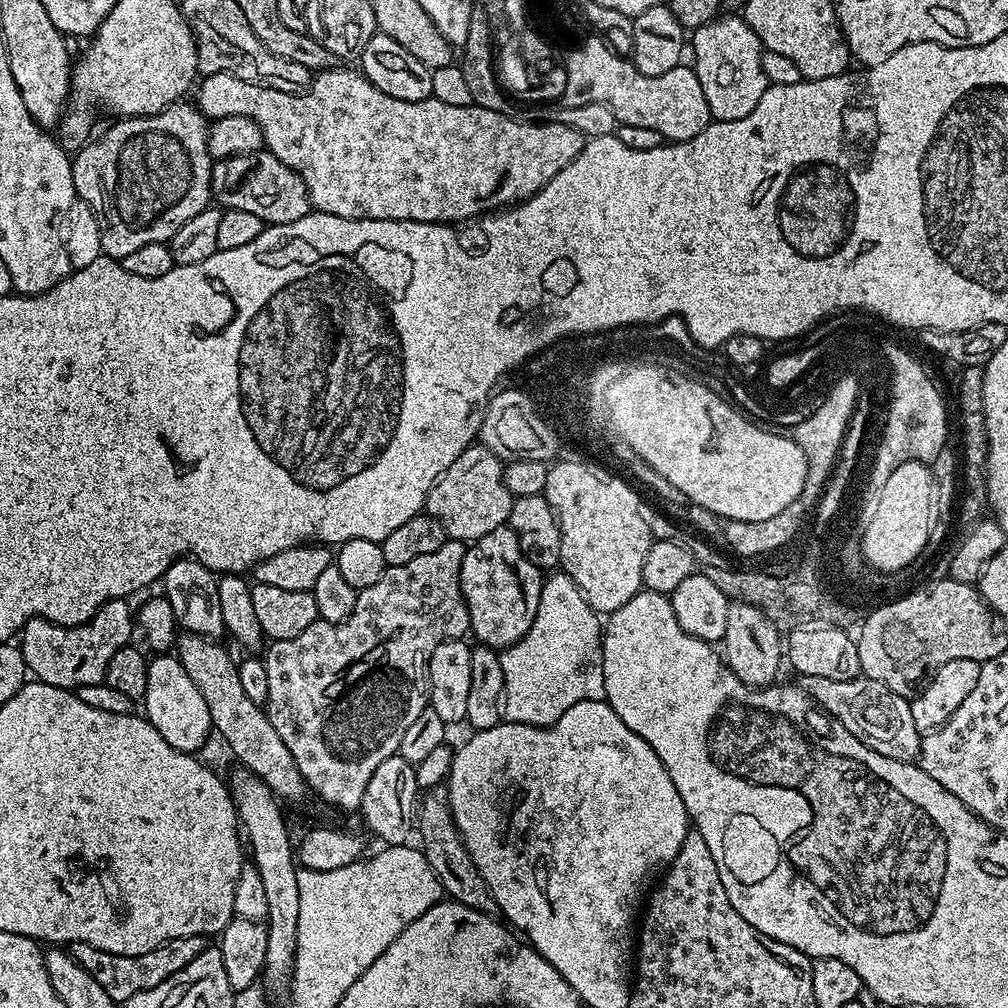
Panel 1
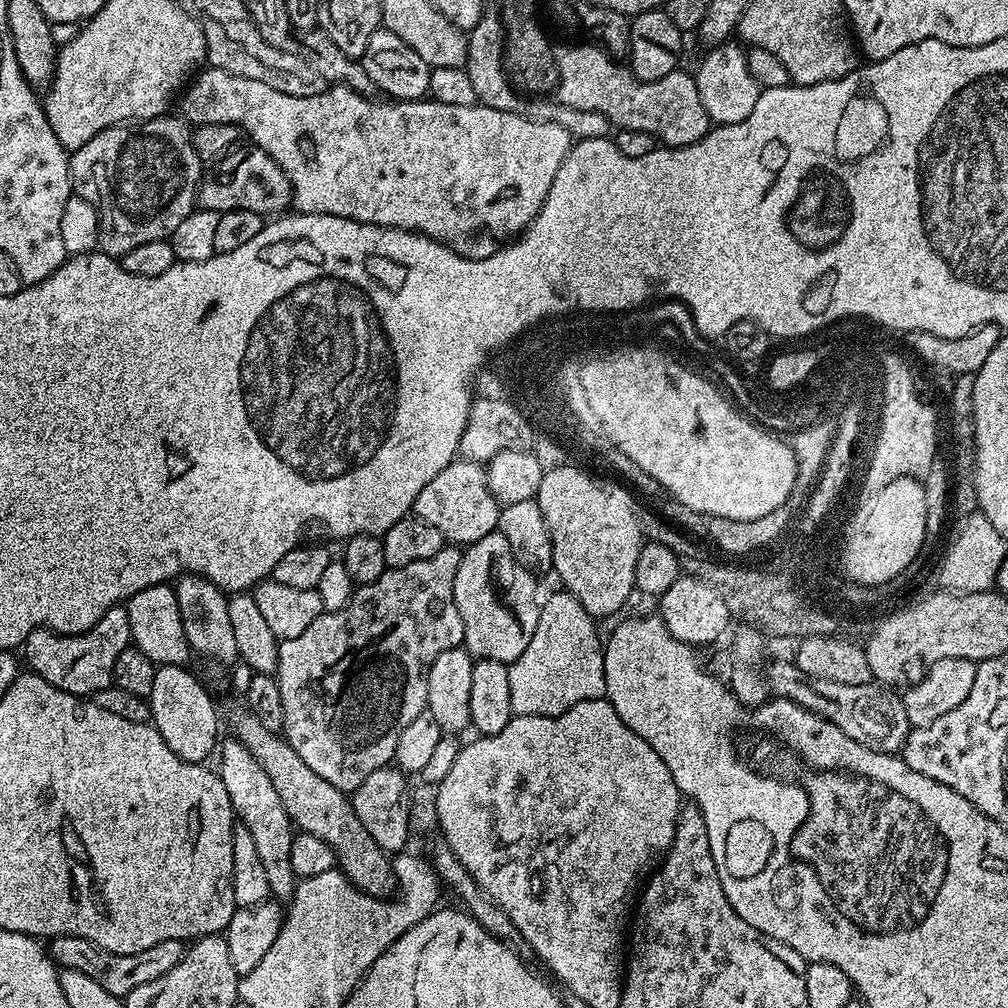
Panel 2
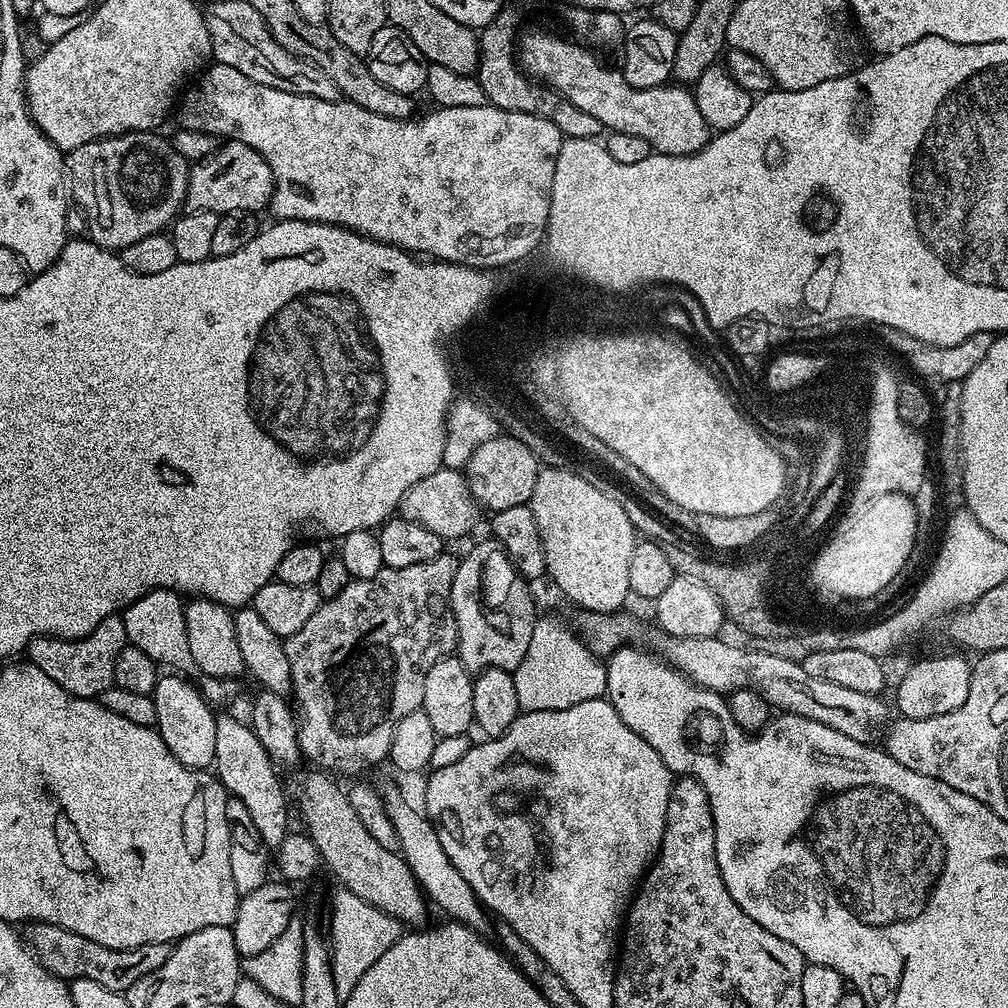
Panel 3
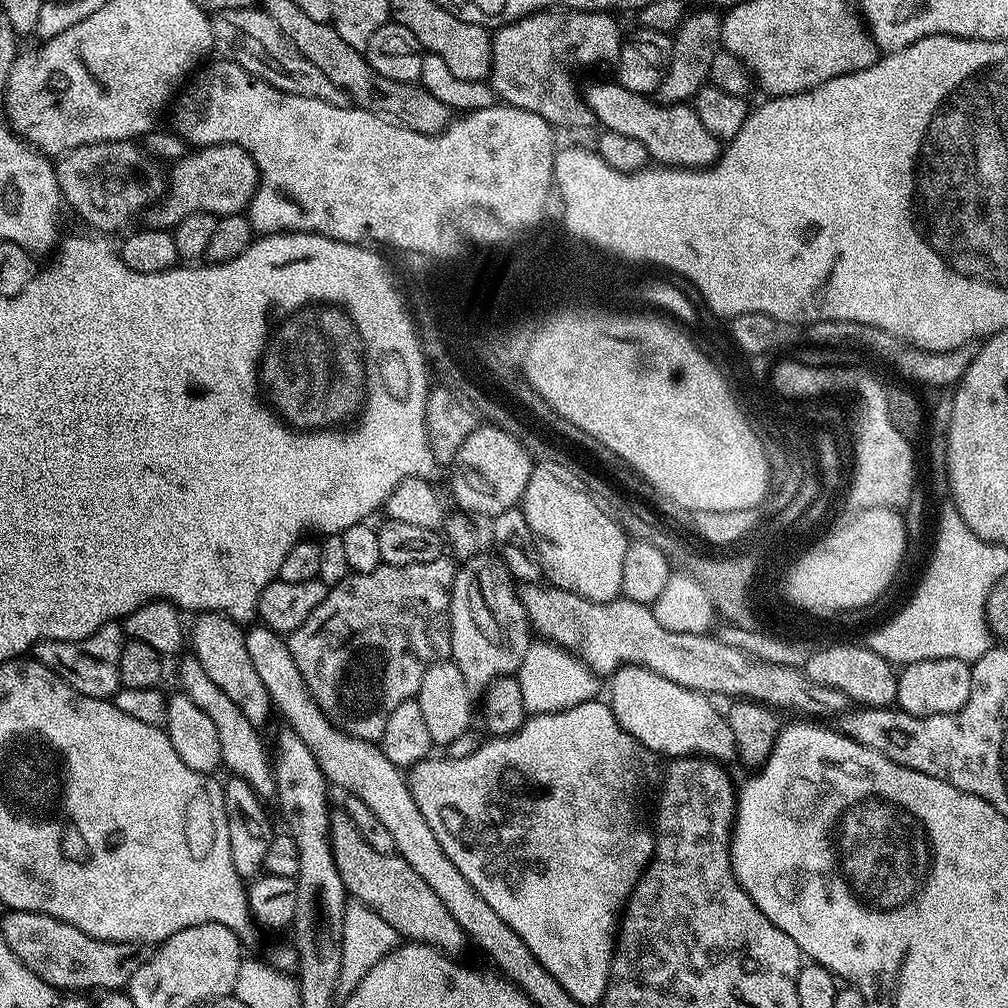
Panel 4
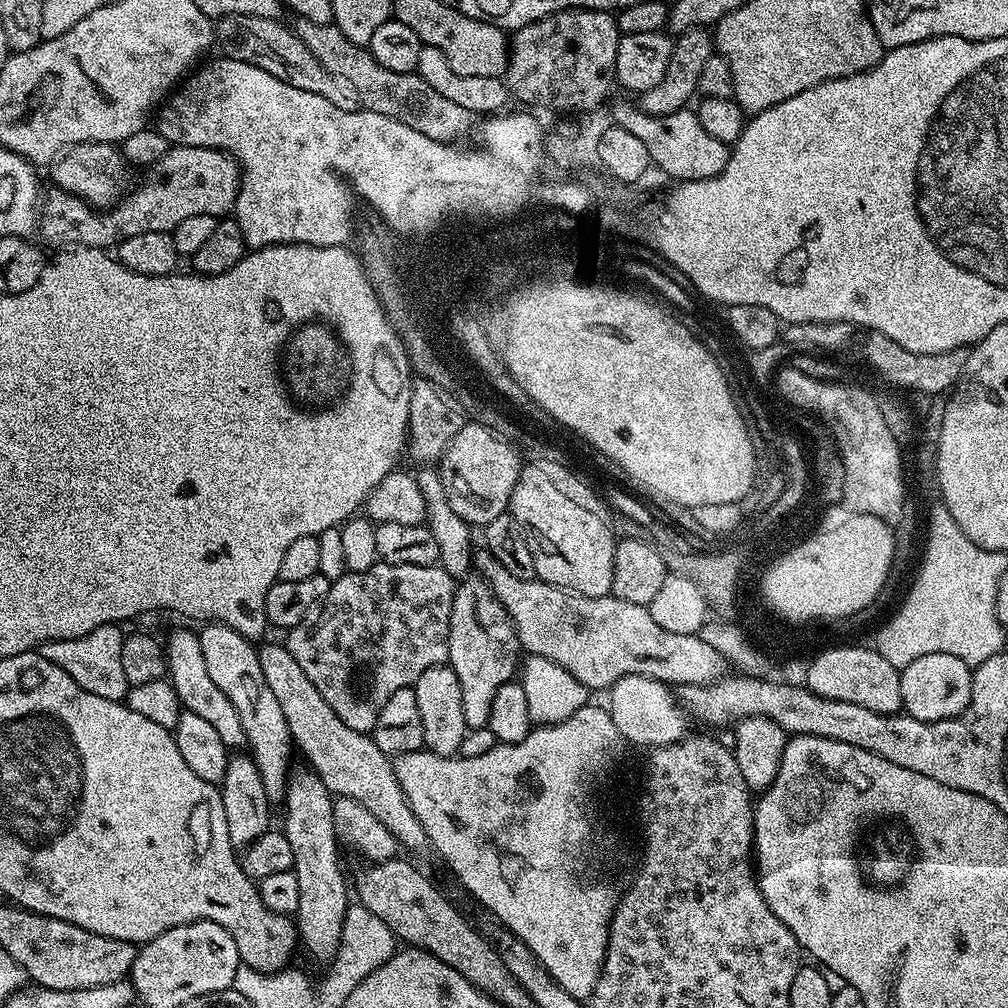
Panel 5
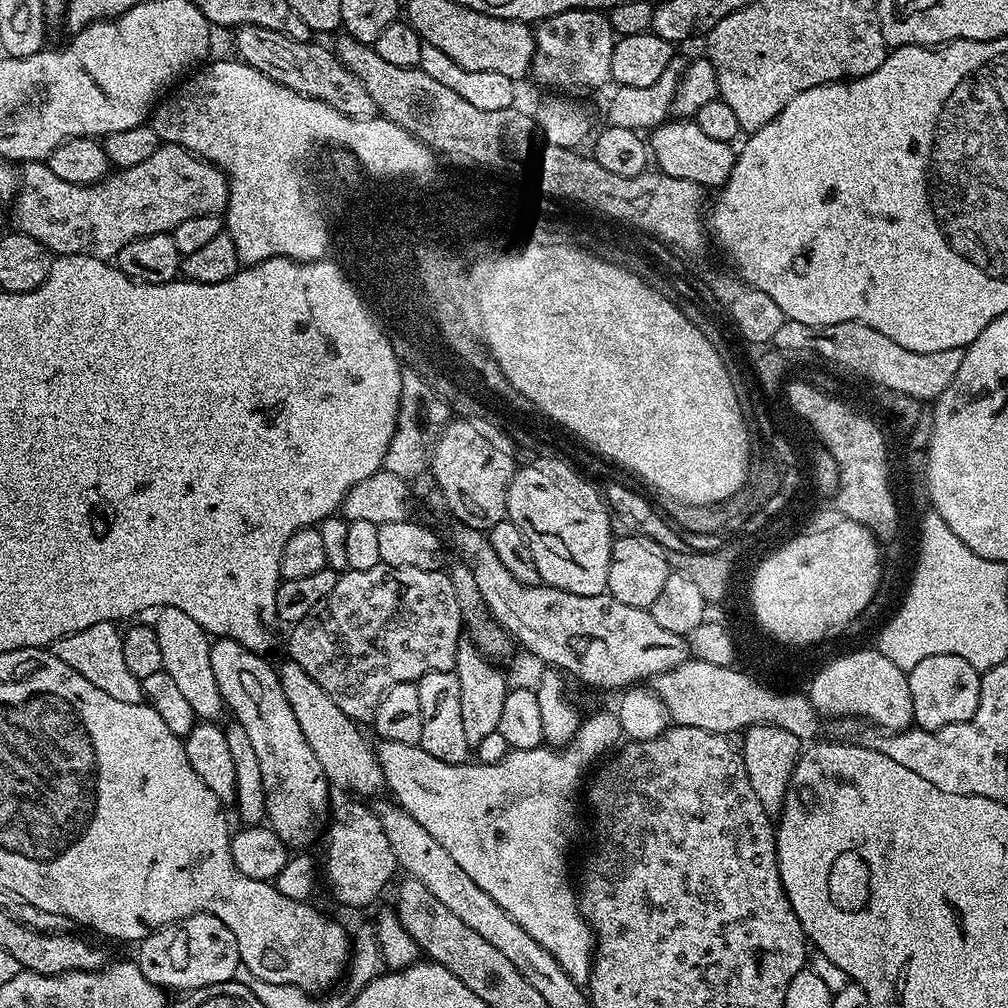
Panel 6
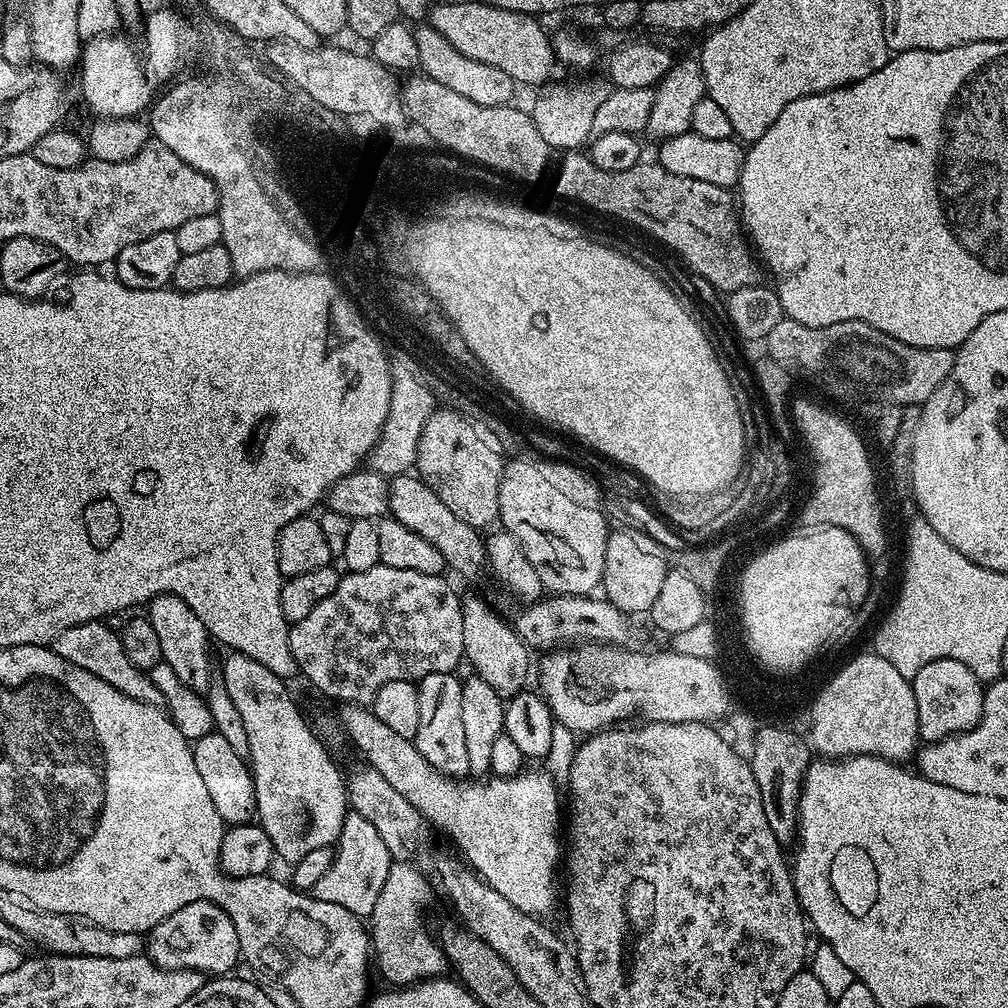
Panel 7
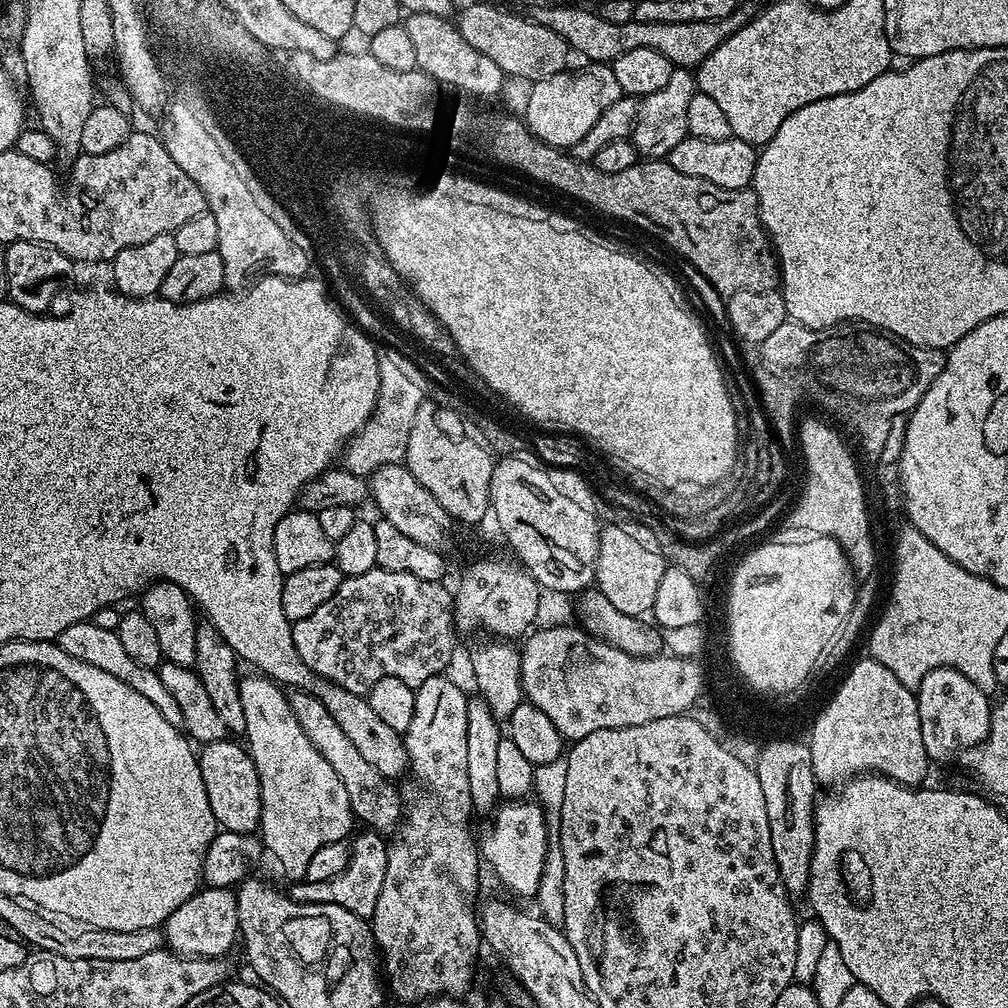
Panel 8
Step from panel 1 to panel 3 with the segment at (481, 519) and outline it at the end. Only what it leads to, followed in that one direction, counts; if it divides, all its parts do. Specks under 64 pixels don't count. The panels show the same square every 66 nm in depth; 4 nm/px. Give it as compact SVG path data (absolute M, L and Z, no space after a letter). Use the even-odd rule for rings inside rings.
M437 466L422 478L422 482L414 482L414 486L406 490L398 512L404 519L418 522L418 526L426 526L426 530L438 534L446 542L452 542L462 539L475 526L478 505L470 494L463 471Z

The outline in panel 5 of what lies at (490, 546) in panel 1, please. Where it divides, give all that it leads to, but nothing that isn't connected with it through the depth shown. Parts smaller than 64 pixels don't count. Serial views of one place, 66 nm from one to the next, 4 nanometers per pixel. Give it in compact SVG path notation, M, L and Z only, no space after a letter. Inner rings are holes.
M479 574L469 575L456 585L456 597L452 603L450 614L450 638L448 639L447 667L458 674L458 686L462 686L462 718L466 718L469 729L486 728L490 718L490 710L494 706L494 698L502 685L509 683L512 676L517 675L522 664L522 649L516 627L512 625L510 614L502 606L502 602L492 593L492 587Z

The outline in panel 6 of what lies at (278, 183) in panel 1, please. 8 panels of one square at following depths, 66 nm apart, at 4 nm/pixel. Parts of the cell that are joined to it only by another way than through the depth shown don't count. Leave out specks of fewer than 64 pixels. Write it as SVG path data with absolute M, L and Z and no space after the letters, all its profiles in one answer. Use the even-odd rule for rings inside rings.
M167 142L161 143L158 150L154 150L154 154L150 154L150 158L146 158L146 162L138 162L138 166L130 166L113 171L111 174L104 177L98 186L91 184L75 184L74 182L66 182L62 178L58 178L58 174L54 174L54 170L50 170L45 161L27 161L20 172L19 188L13 199L11 210L14 214L15 229L19 232L29 234L32 228L36 228L36 241L42 242L54 254L61 256L93 256L99 260L111 261L120 251L122 246L126 246L130 242L134 242L138 238L146 238L150 234L162 234L163 232L172 233L178 225L186 222L186 218L198 218L198 214L210 214L211 216L220 216L228 211L228 177L224 175L224 171L211 164L208 160L203 160L201 156L195 156L193 152L188 152L181 144L170 144ZM50 198L60 198L60 202L64 202L64 206L74 206L74 208L66 208L66 210L76 210L80 214L50 214Z

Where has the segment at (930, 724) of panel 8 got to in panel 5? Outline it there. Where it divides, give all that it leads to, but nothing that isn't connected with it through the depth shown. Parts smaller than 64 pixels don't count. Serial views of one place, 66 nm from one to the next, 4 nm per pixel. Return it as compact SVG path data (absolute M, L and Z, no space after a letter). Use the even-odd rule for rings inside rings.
M922 654L904 668L899 669L902 686L903 711L922 722L938 722L954 718L968 709L972 700L973 669L954 654Z

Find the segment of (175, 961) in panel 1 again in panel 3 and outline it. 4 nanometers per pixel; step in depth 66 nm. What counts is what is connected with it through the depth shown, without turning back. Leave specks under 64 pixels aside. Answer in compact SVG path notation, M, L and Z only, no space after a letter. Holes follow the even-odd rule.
M29 923L22 932L23 939L36 956L38 963L58 979L71 982L78 978L86 978L90 982L98 982L98 986L106 986L106 990L127 993L138 978L144 978L162 962L166 962L170 951L166 944L147 944L134 946L130 950L114 950L110 946L98 946L98 942L90 942L90 938L82 938L82 934L74 934L57 924Z

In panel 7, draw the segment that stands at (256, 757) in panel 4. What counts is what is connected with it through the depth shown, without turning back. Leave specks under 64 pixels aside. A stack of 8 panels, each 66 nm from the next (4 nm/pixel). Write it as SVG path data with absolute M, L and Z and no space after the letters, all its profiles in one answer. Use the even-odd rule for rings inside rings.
M156 596L146 605L146 615L150 626L158 633L158 642L162 646L162 663L174 669L174 674L190 690L204 694L214 682L212 676L212 664L208 661L208 644L210 637L206 626L198 619L198 614L182 602L177 596Z

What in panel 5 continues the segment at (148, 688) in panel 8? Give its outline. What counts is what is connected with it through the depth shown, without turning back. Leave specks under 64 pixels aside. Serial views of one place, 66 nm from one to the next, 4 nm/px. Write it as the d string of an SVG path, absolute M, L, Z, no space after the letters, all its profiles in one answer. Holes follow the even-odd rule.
M116 624L98 626L98 630L90 630L90 634L82 634L78 638L51 640L41 644L38 651L42 658L54 662L54 666L62 666L82 690L90 690L90 694L98 694L98 698L110 698L123 701L128 695L129 682L122 670L123 631L119 632Z

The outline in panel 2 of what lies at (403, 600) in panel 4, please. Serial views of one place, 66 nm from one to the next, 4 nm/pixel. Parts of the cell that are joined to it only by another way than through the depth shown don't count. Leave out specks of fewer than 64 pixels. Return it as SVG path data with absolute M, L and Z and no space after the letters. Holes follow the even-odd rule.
M445 546L442 550L438 550L438 554L434 554L434 558L422 558L422 562L410 562L410 566L398 566L397 568L385 568L384 573L374 582L359 585L353 591L352 597L346 606L342 606L336 612L321 612L318 618L314 618L314 622L310 622L310 626L306 626L306 630L302 630L302 634L298 634L298 638L290 638L289 640L279 641L280 649L278 650L278 662L276 663L275 678L278 682L278 694L282 700L282 722L284 723L282 735L288 741L289 746L294 750L294 754L298 754L298 758L302 758L302 762L306 762L306 766L310 766L310 770L314 770L314 774L318 774L318 778L326 778L326 782L330 782L330 786L334 786L338 790L346 793L353 793L358 790L358 786L362 786L362 782L369 774L374 774L374 770L383 768L393 763L396 747L398 746L398 734L402 734L402 730L406 730L406 726L410 726L410 722L414 722L414 718L418 718L418 714L422 714L428 707L428 671L434 662L434 658L438 658L438 654L442 654L442 650L450 650L451 648L461 647L464 643L464 627L462 626L462 614L458 614L458 606L454 602L454 574L458 574L458 562L460 561L461 549L456 546Z

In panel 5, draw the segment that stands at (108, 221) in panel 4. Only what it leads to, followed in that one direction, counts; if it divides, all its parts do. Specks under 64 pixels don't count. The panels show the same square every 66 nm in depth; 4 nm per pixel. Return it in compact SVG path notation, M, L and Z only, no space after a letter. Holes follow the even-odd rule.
M74 144L52 161L50 171L55 187L82 198L97 210L107 210L123 200L134 184L133 169L124 159L123 151L114 144Z

